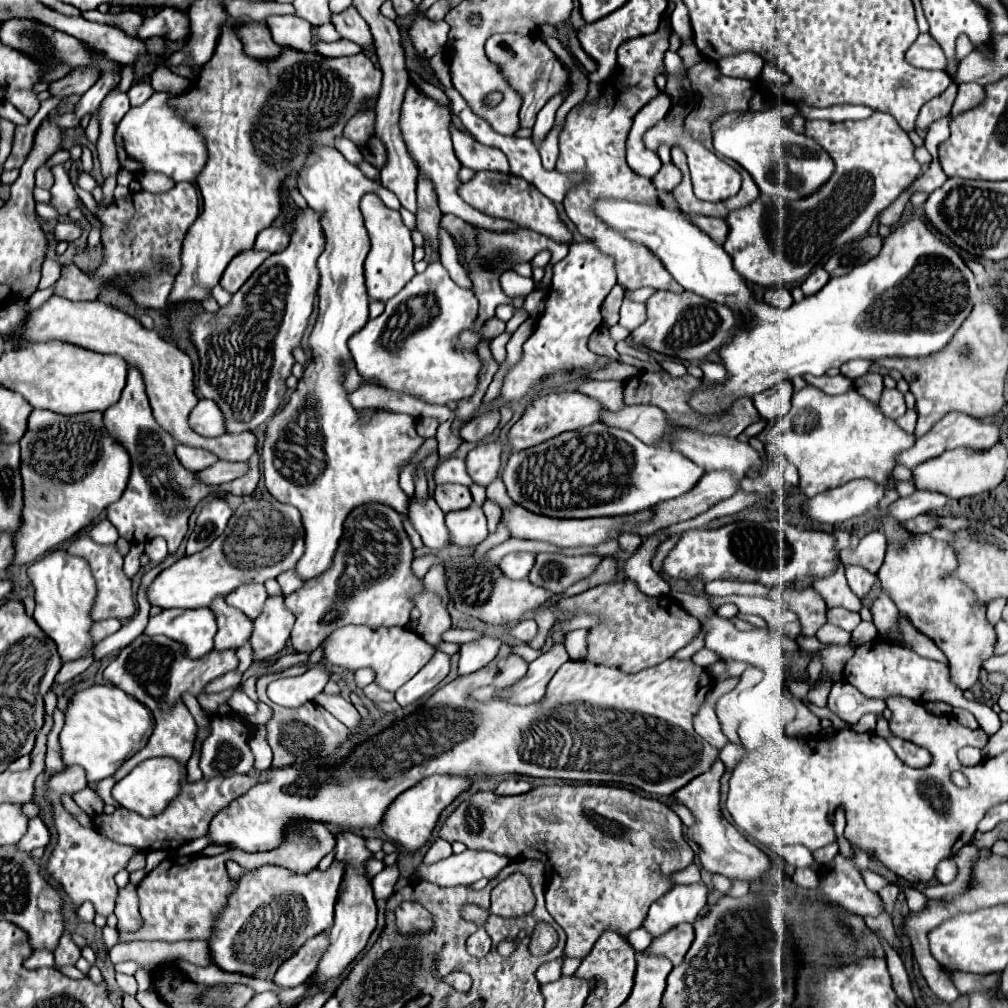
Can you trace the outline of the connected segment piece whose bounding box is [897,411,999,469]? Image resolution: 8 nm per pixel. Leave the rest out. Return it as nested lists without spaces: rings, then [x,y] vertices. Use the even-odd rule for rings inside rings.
[[[959,411],[947,413],[943,419],[939,419],[923,437],[915,439],[915,445],[911,449],[905,449],[897,457],[897,465],[903,465],[907,469],[915,469],[923,461],[935,457],[935,449],[957,449],[957,447],[969,447],[969,449],[989,449],[999,441],[999,427],[995,423],[985,423],[981,419],[969,417]]]

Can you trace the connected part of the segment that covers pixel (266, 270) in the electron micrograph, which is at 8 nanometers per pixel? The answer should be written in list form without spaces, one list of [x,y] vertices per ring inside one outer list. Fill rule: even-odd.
[[[297,207],[287,249],[269,255],[233,295],[231,305],[215,315],[203,311],[189,323],[191,339],[201,359],[197,393],[199,397],[217,401],[229,433],[255,431],[283,405],[285,379],[295,363],[291,351],[299,347],[313,311],[319,287],[317,257],[323,249],[325,237],[319,213],[311,207]]]

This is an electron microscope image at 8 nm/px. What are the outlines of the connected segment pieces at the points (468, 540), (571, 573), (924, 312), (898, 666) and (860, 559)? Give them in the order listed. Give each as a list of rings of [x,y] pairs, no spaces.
[[[471,505],[461,511],[451,511],[445,515],[447,529],[451,533],[451,545],[475,547],[487,537],[487,519],[481,507]]]
[[[539,553],[535,567],[529,573],[529,581],[559,595],[573,583],[589,577],[599,563],[601,557],[597,555],[567,557],[559,553]]]
[[[619,199],[597,201],[595,213],[627,239],[637,241],[645,245],[651,253],[655,253],[661,259],[663,267],[685,291],[693,291],[709,301],[727,305],[731,311],[737,313],[739,319],[745,319],[735,327],[735,333],[717,349],[719,361],[727,369],[727,381],[703,381],[703,385],[691,393],[689,403],[693,411],[705,417],[721,415],[739,397],[752,399],[755,393],[761,393],[779,381],[791,382],[793,377],[803,377],[806,374],[823,375],[827,369],[841,367],[851,359],[877,361],[881,357],[931,355],[951,341],[953,333],[971,313],[977,295],[977,283],[971,269],[965,265],[959,253],[947,243],[943,243],[939,235],[931,231],[929,223],[917,213],[913,213],[905,223],[897,225],[897,229],[885,239],[883,249],[877,257],[855,267],[843,277],[833,277],[819,293],[809,295],[801,303],[793,303],[789,309],[783,311],[763,301],[755,301],[753,291],[747,287],[747,281],[735,271],[731,257],[723,251],[723,247],[715,245],[709,235],[689,223],[683,213],[671,211],[665,205],[649,207]]]
[[[875,639],[875,641],[869,641],[869,643],[861,645],[845,665],[845,681],[851,683],[855,689],[859,689],[869,699],[887,699],[887,697],[893,697],[893,695],[903,695],[903,697],[909,697],[917,703],[943,701],[943,703],[949,703],[951,707],[967,709],[977,717],[979,727],[987,735],[997,733],[999,727],[1001,727],[999,715],[989,705],[973,703],[973,701],[967,701],[963,697],[963,691],[957,685],[953,685],[951,675],[949,675],[949,667],[945,663],[925,659],[925,657],[917,655],[915,651],[893,645],[889,641]]]
[[[871,531],[859,541],[859,545],[855,549],[841,551],[841,563],[843,563],[843,567],[859,565],[871,573],[877,573],[883,563],[885,549],[887,549],[885,535],[881,531]]]

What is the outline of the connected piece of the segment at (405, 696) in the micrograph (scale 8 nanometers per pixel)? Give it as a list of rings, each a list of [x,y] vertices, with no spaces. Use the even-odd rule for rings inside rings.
[[[437,651],[433,655],[433,659],[429,661],[429,665],[425,665],[419,671],[419,675],[415,675],[403,687],[397,689],[397,693],[395,693],[397,703],[401,707],[407,707],[407,705],[415,703],[417,699],[431,693],[447,677],[447,673],[449,673],[449,655]]]

